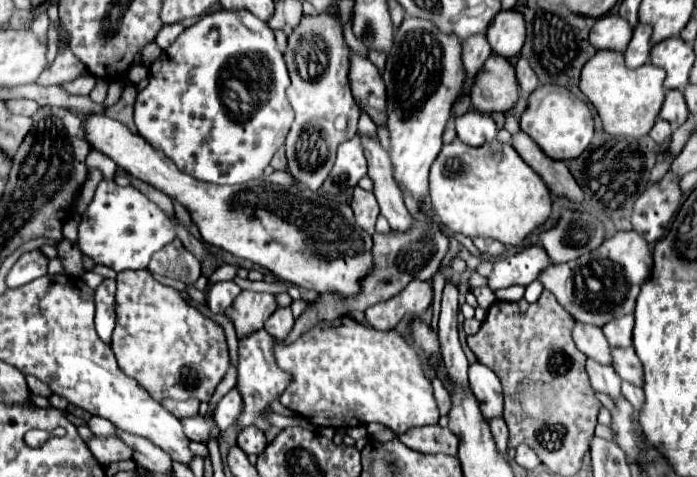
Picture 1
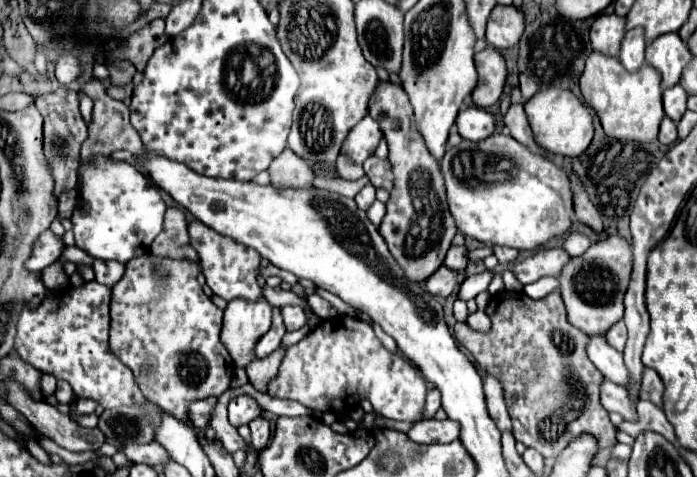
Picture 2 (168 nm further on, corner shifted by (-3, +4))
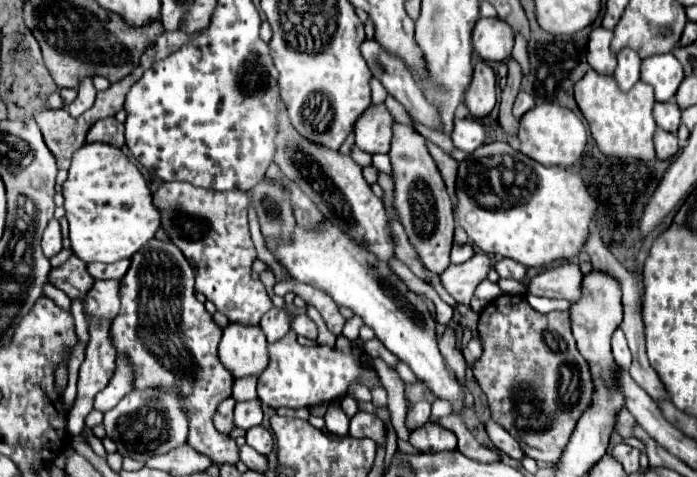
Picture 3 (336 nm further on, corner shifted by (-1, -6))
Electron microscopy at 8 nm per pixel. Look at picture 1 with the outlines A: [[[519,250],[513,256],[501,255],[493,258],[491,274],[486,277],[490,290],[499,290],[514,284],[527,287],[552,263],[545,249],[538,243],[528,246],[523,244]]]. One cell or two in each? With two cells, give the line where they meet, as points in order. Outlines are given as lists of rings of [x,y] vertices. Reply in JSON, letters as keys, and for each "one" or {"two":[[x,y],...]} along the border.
{"A":"one"}

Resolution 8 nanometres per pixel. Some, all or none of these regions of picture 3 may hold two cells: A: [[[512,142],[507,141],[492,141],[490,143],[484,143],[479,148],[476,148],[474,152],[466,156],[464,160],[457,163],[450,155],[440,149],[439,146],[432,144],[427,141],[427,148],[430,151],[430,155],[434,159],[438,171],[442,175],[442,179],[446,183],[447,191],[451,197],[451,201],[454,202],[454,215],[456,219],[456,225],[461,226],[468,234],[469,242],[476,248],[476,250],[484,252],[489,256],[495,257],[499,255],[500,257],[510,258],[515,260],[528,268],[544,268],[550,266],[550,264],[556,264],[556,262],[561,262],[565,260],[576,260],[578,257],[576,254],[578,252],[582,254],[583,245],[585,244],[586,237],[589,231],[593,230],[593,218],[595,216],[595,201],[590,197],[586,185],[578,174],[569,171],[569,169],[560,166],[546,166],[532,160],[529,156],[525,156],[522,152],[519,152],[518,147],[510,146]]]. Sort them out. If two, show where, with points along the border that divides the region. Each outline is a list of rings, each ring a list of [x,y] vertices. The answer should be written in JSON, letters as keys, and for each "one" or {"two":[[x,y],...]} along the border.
{"A":{"two":[[457,163],[456,175],[454,177],[454,201]]}}

